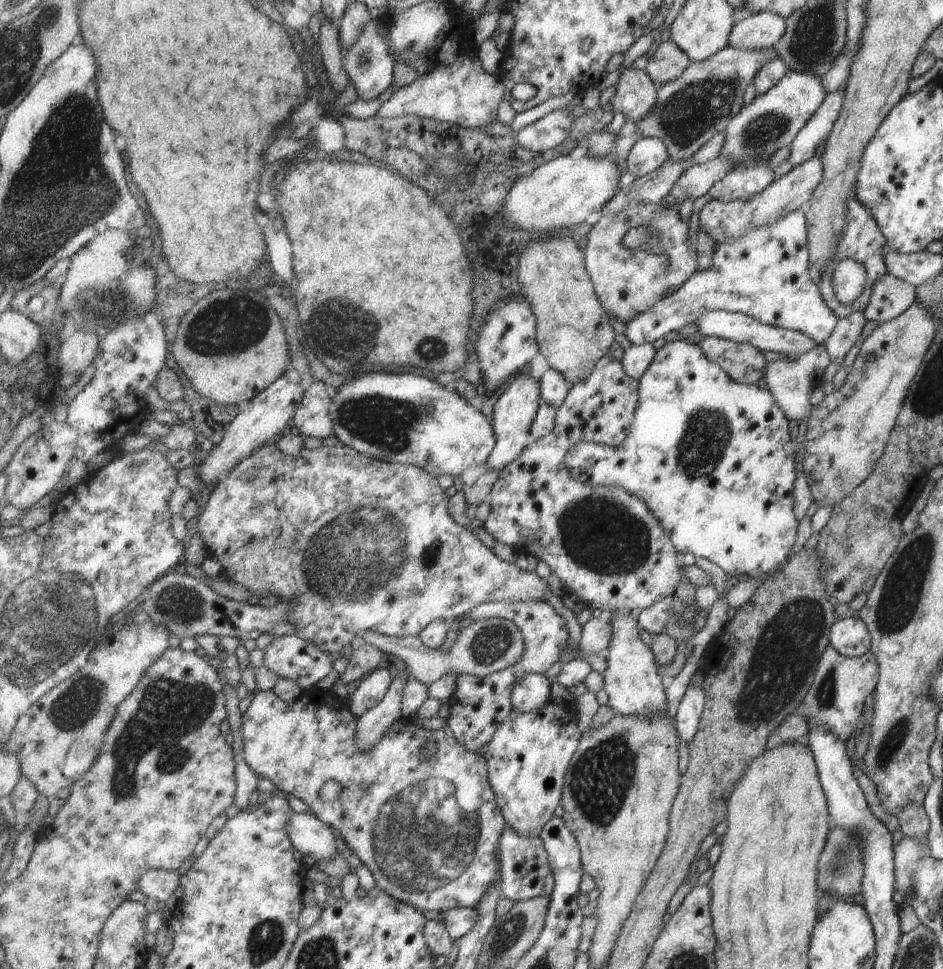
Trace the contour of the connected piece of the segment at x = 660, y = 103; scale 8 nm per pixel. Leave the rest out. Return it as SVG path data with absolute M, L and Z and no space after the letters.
M727 46L703 62L690 61L681 78L658 87L653 110L639 120L636 127L643 137L662 140L677 164L685 162L687 165L713 134L725 131L726 124L743 107L744 88L773 56L772 48L739 50Z

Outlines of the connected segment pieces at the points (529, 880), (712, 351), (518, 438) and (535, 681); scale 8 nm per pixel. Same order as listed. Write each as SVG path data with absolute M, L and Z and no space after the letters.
M506 825L500 838L500 846L502 864L500 886L503 897L518 903L552 895L556 885L555 873L551 870L550 856L540 836L535 838L519 836L511 826Z
M703 337L698 345L707 360L718 364L736 382L756 385L766 374L767 362L754 345L717 337Z
M522 373L513 377L509 382L508 387L498 398L493 409L492 424L495 429L497 444L491 453L490 459L487 460L486 468L488 470L502 472L508 464L514 463L526 451L529 443L534 441L532 427L542 401L542 384L531 375Z
M527 674L514 688L512 700L517 712L535 712L552 700L551 679L541 674Z

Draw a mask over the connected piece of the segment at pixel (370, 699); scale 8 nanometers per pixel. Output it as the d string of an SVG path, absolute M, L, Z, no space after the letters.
M385 665L377 668L375 672L371 672L367 678L360 681L348 702L350 711L354 712L357 720L363 718L368 710L373 710L375 706L379 706L379 702L385 698L387 691L390 690L391 683L391 672L387 670Z

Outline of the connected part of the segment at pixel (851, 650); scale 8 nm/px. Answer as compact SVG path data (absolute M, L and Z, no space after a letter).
M850 612L830 626L828 644L841 656L858 657L870 651L869 632L865 623Z

